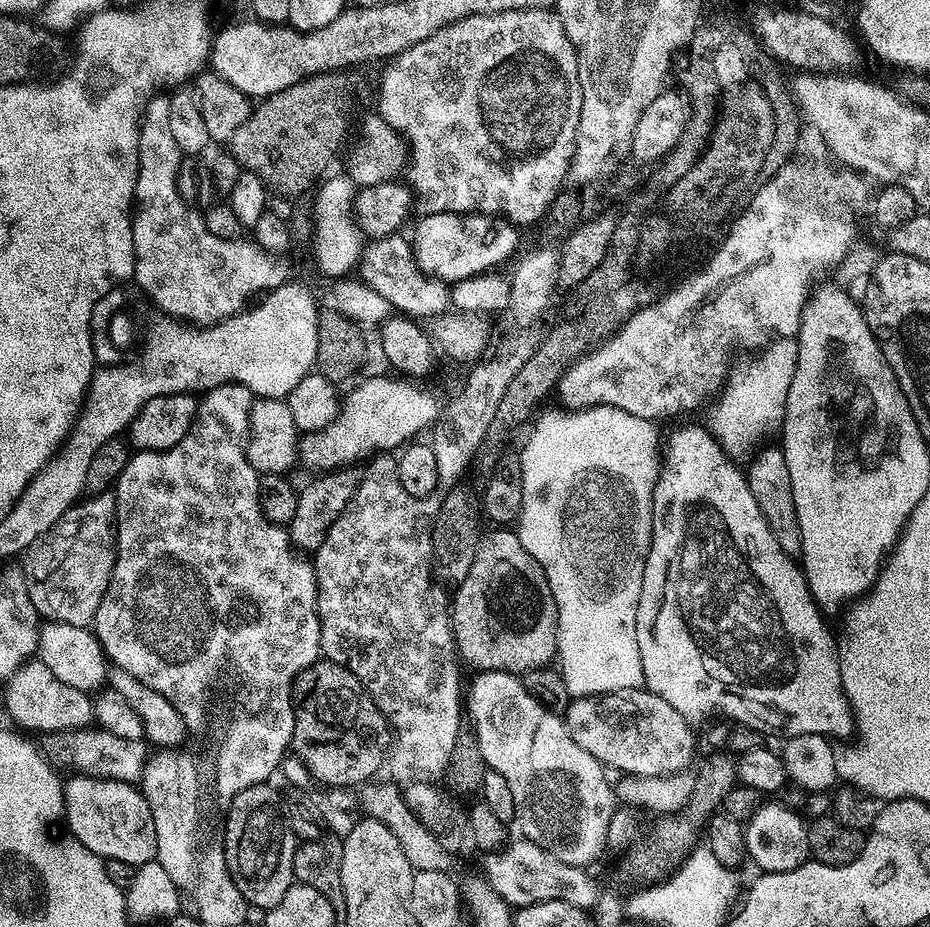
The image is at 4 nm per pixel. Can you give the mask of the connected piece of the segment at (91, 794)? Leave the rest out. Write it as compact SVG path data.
M87 774L77 775L63 781L64 818L73 838L82 842L82 846L86 846L93 854L105 861L117 860L139 866L149 864L156 859L154 818L150 814L150 806L146 802L143 791L139 787L123 784L117 780L102 780L99 776Z

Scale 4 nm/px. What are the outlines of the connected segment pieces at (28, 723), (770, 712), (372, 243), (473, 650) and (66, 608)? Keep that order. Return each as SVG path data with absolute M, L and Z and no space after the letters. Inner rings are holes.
M28 663L24 664L15 675L7 679L6 684L8 689L4 692L4 704L8 707L9 718L17 724L12 723L17 729L68 734L73 730L87 729L96 720L93 697L60 682L50 670L46 670L44 664L40 668L31 668Z
M707 427L680 428L662 448L662 463L658 468L659 479L652 487L652 533L651 544L644 558L644 573L641 574L641 590L636 607L636 641L642 658L642 674L646 688L664 698L677 708L689 722L696 722L708 715L712 708L721 712L721 717L735 722L739 727L752 728L761 734L781 732L784 738L798 735L820 735L835 738L840 732L851 737L854 732L854 713L848 703L848 695L842 686L842 674L836 670L836 656L832 656L832 644L818 631L820 620L812 621L812 591L804 577L803 567L793 557L779 550L774 551L772 531L758 506L754 494L750 494L747 475L736 469L732 460L724 460L721 441Z
M403 235L387 236L377 240L368 240L360 254L358 265L359 279L369 284L397 313L409 318L436 316L440 318L450 308L450 288L445 281L428 276L418 266L416 255L412 253L411 243L403 240Z
M492 530L489 534L481 535L479 544L477 546L477 552L474 554L474 558L469 562L468 571L463 573L460 585L456 588L456 597L452 600L452 608L450 604L450 615L452 618L452 633L456 639L456 651L465 665L473 664L473 669L481 672L511 672L513 674L523 674L529 672L532 668L542 668L549 663L548 659L553 659L554 656L554 644L551 639L544 640L544 620L548 622L555 621L556 610L552 603L551 595L542 583L542 572L538 567L535 560L530 558L530 554L522 546L519 535L512 530Z
M111 491L89 495L70 510L66 510L66 514L62 514L62 518L58 518L58 522L54 522L54 526L50 526L50 530L46 530L46 534L42 534L42 538L35 540L27 552L23 553L24 581L37 616L53 624L69 624L83 628L88 628L95 621L96 611L110 582L112 567L116 564L115 522L115 495Z

